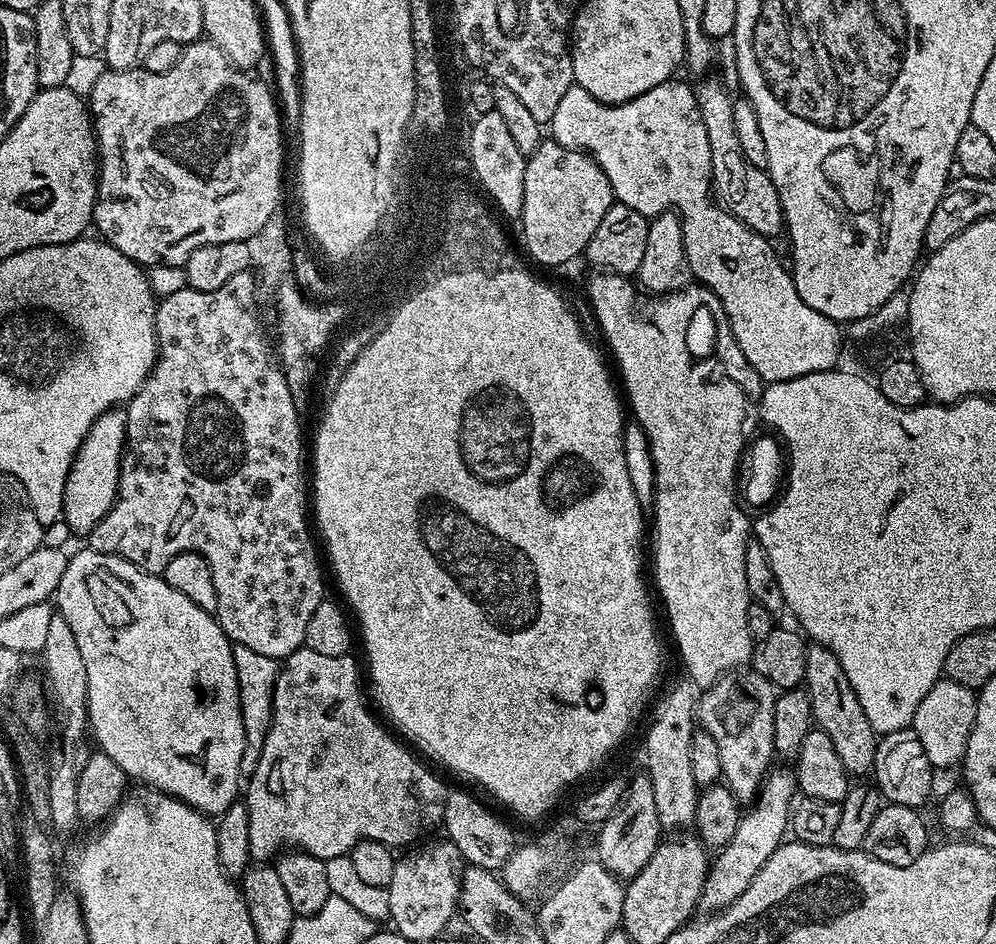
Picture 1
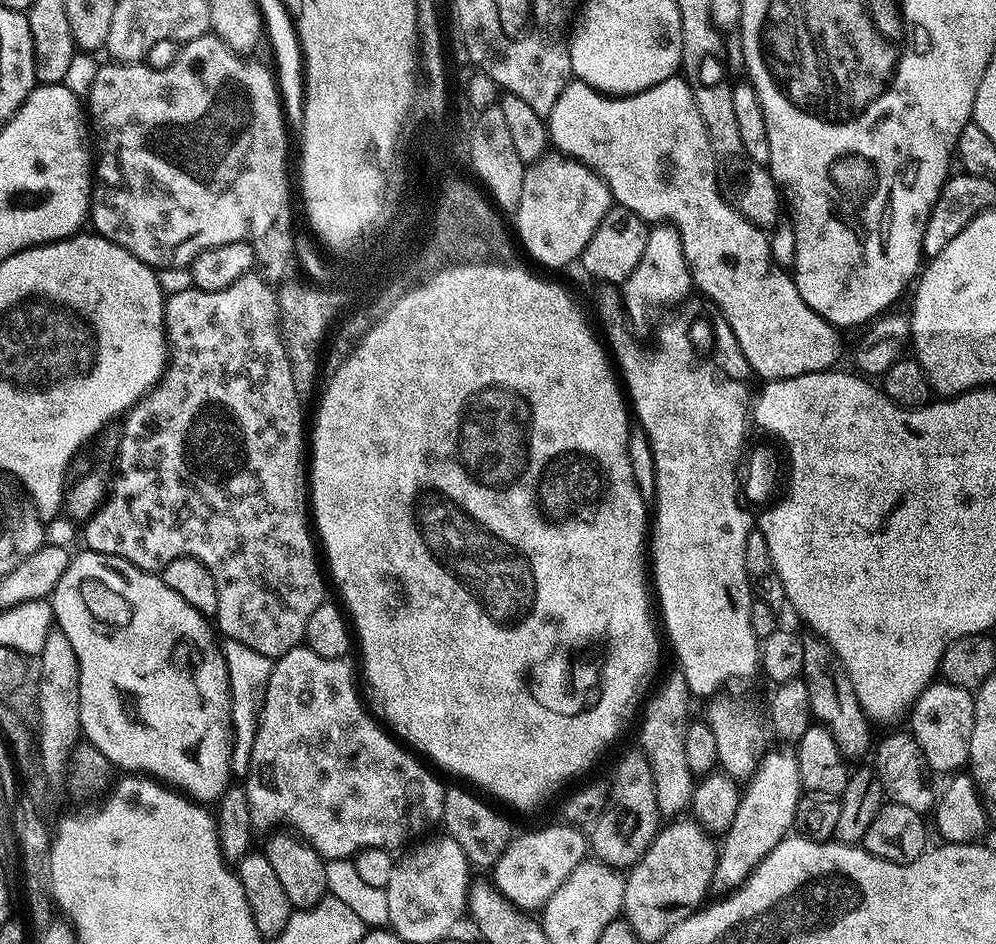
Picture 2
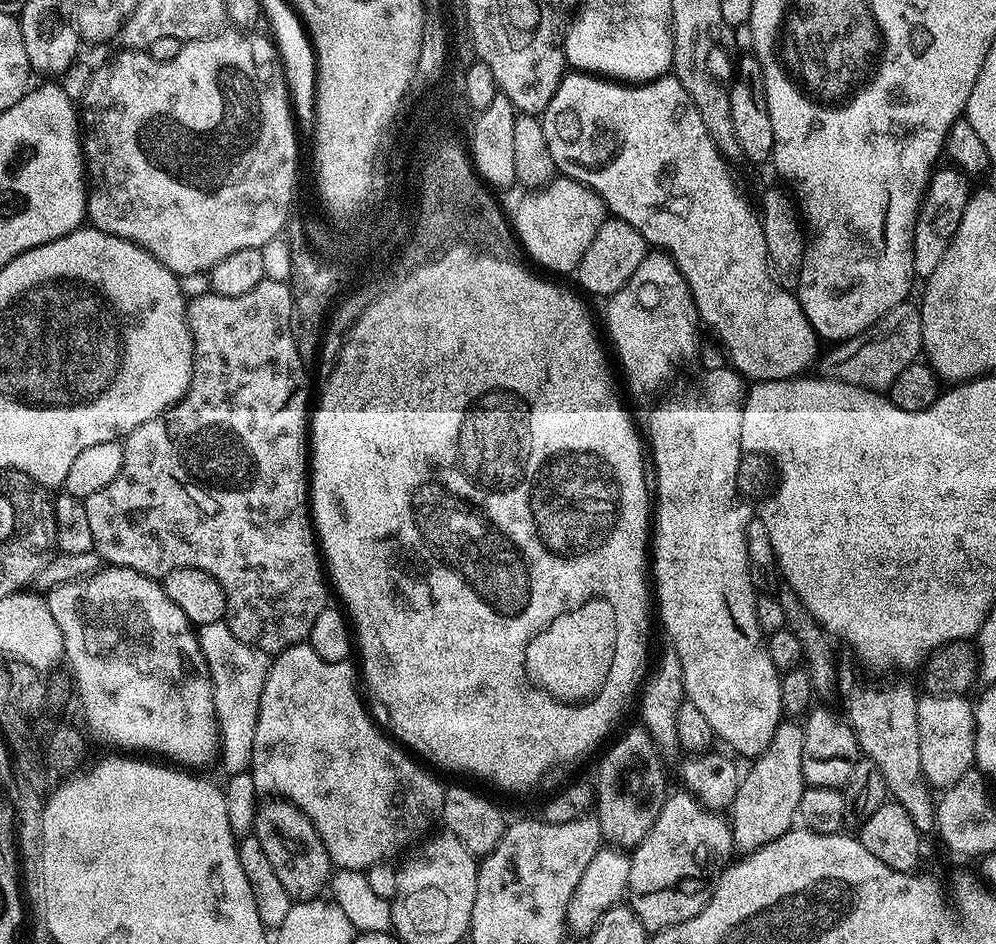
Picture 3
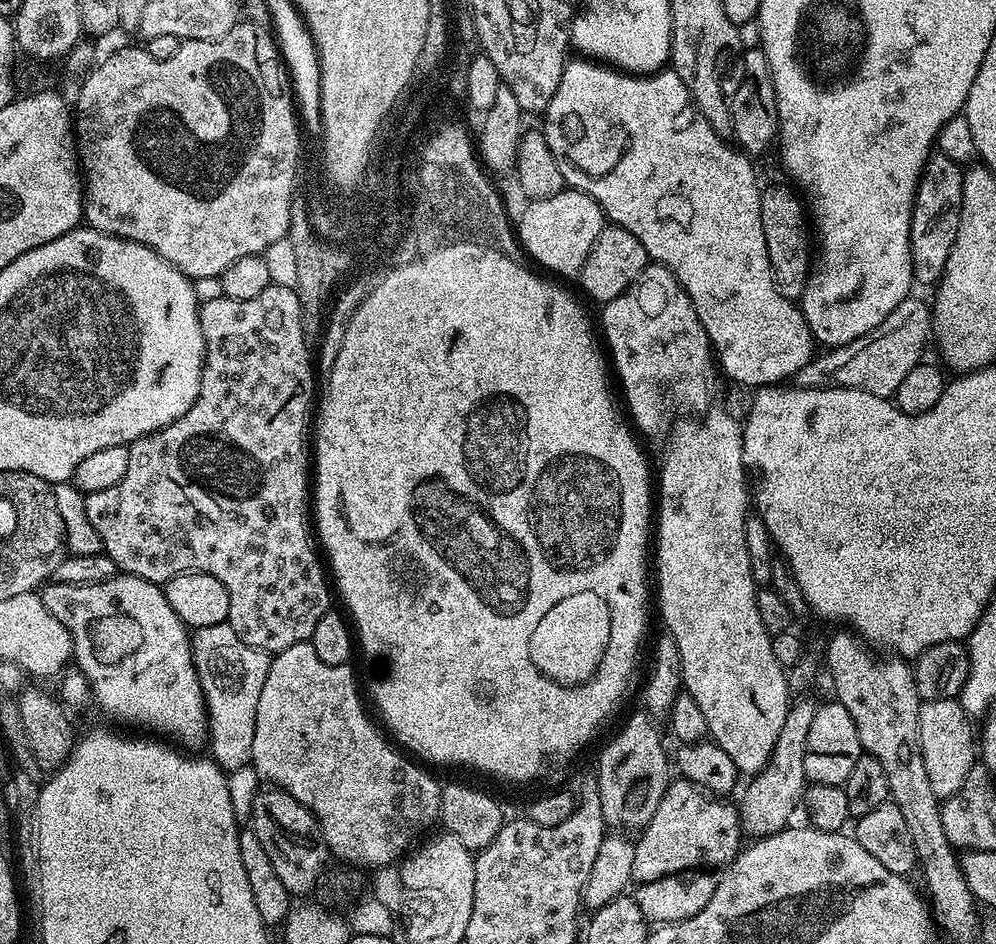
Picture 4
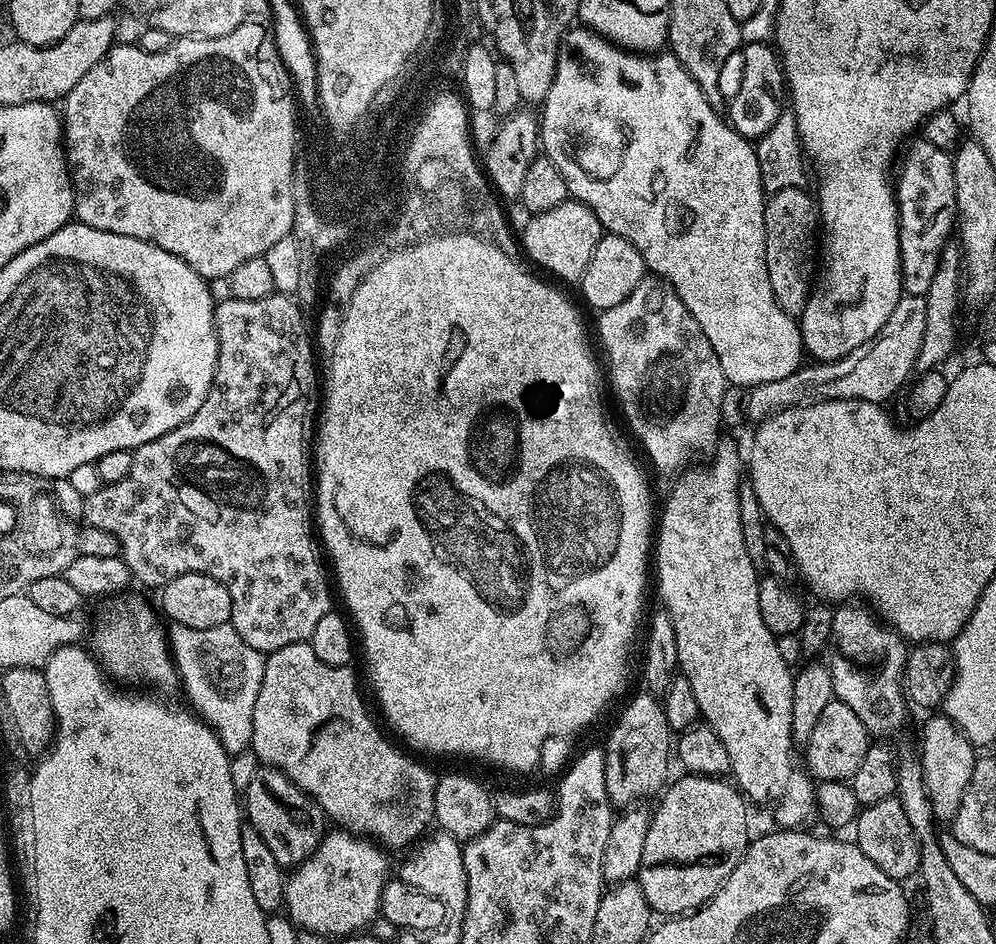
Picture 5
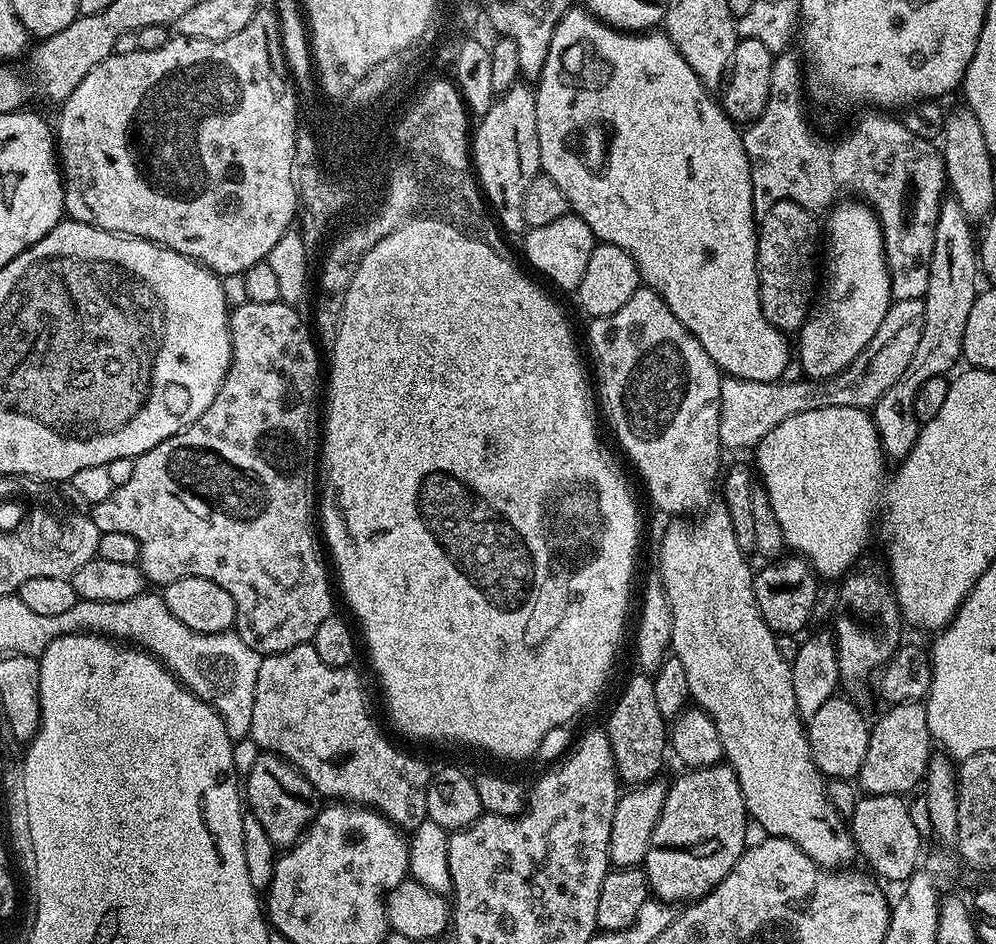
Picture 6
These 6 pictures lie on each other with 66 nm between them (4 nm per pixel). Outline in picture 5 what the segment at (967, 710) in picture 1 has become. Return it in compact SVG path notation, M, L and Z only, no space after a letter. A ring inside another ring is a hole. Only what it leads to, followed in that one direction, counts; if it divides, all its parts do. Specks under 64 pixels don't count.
M943 714L932 716L924 724L924 733L920 736L920 752L918 759L924 771L926 794L930 798L930 806L937 821L951 822L958 814L958 806L962 803L962 794L966 794L966 782L970 782L970 770L978 759L974 745L956 729L954 722Z

